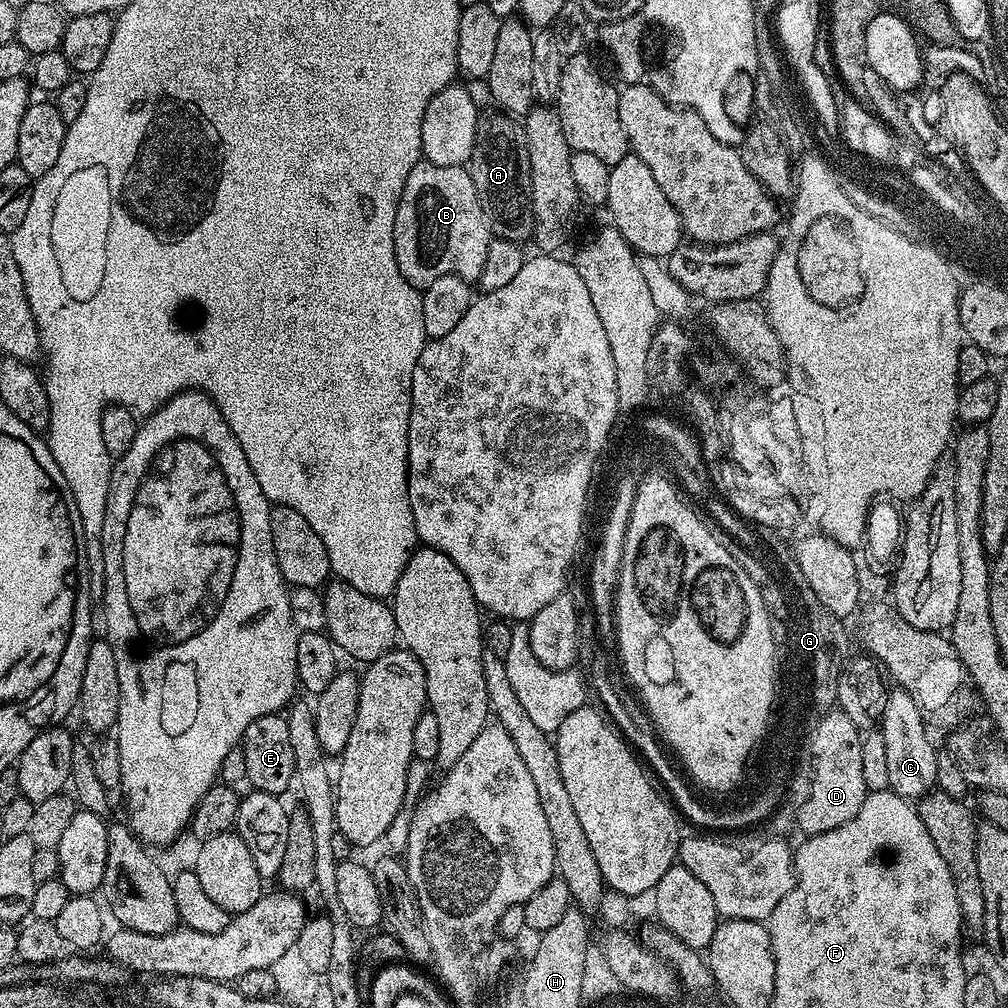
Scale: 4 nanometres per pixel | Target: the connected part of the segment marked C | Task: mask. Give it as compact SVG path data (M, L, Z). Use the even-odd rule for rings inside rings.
M896 686L889 689L888 696L881 705L879 720L878 730L883 734L886 747L890 790L911 800L922 798L935 787L938 752L930 742L928 727L921 712L914 705L910 694Z

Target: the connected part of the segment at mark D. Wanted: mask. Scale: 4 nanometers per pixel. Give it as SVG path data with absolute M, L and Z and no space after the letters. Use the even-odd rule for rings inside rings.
M832 710L821 718L817 732L813 736L816 750L817 781L809 804L804 805L803 812L794 814L794 822L804 831L805 837L817 836L826 830L834 830L834 826L842 826L842 822L850 822L858 810L862 810L862 802L868 797L866 781L862 779L862 739L861 729L839 710Z

